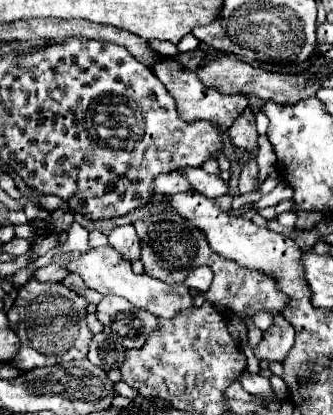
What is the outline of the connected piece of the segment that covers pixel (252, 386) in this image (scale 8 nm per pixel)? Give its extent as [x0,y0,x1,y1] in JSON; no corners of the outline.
[241,371,273,397]

